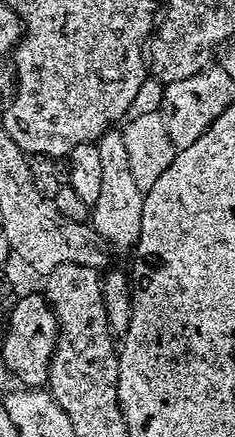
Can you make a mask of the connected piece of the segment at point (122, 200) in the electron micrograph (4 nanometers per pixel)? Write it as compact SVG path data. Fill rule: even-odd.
M115 128L108 129L97 139L103 165L103 183L101 196L97 196L95 205L89 210L89 225L104 243L112 242L115 246L134 247L141 232L141 212L144 187L137 184L130 169L124 168L131 161L131 154L122 133ZM123 166L123 170L121 167Z

